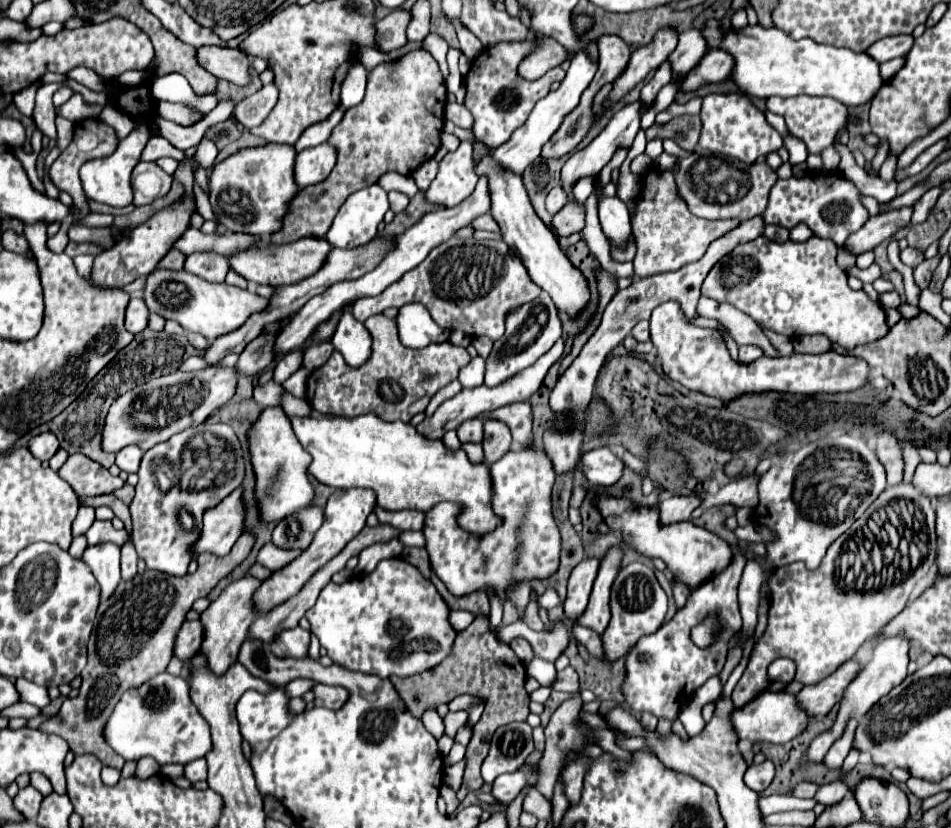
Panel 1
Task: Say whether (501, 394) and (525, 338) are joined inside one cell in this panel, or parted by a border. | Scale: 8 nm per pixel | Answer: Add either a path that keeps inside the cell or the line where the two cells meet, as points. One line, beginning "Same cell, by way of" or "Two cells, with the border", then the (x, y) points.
Two cells, with the border (484, 384), (488, 387), (495, 387), (497, 384), (502, 383), (502, 381), (512, 377), (512, 375), (517, 375), (526, 367), (533, 365), (563, 336)

